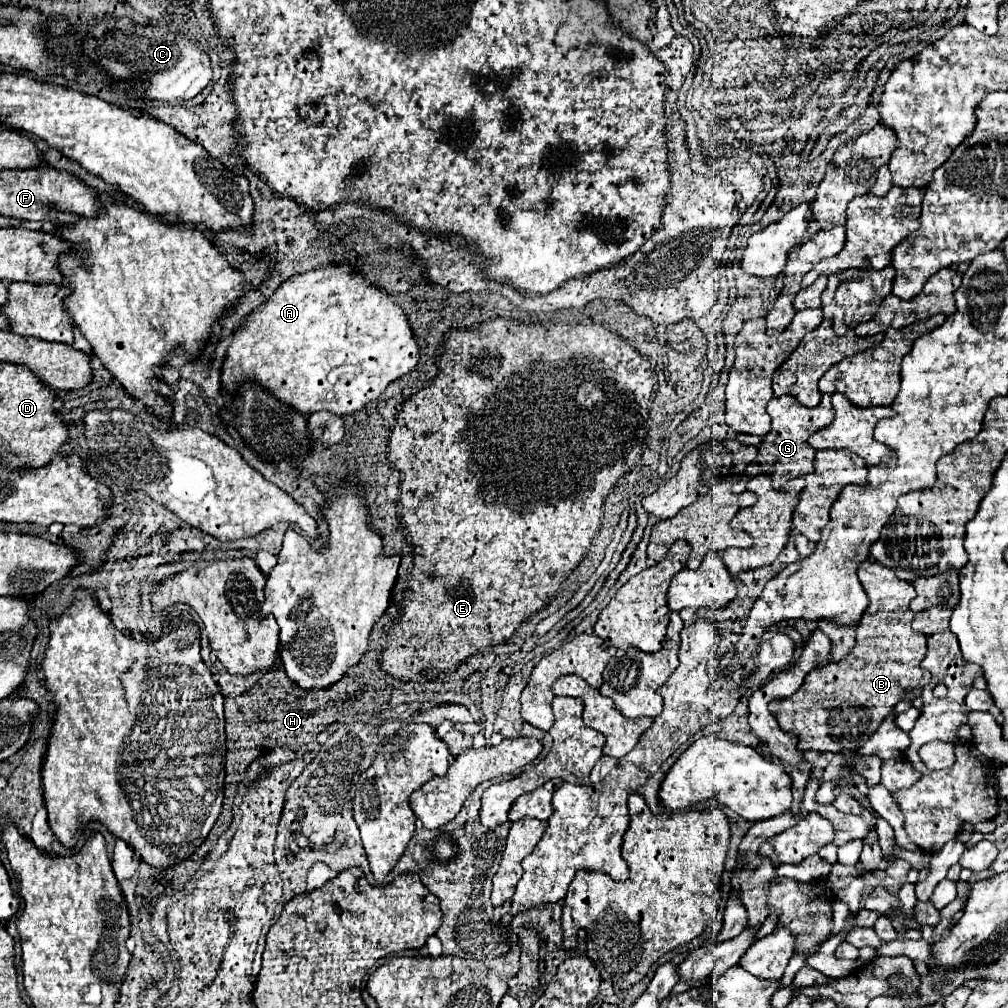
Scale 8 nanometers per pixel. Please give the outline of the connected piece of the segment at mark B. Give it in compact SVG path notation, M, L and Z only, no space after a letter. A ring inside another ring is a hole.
M864 561L858 567L858 577L870 599L870 605L868 605L862 621L856 627L856 643L854 643L852 651L846 655L846 659L842 659L838 663L826 663L826 665L810 671L806 675L802 687L792 697L786 697L782 701L772 701L768 705L768 709L780 723L782 731L794 733L800 739L800 743L798 743L800 751L808 751L808 749L832 751L832 753L858 751L864 745L864 741L878 729L882 719L888 713L892 713L892 709L898 701L902 701L902 699L912 701L914 697L918 697L922 693L922 689L930 681L930 671L920 667L920 661L926 655L926 635L912 629L914 613L908 607L910 601L916 597L912 583L898 579L892 569L888 569L880 563L872 563L872 561Z

